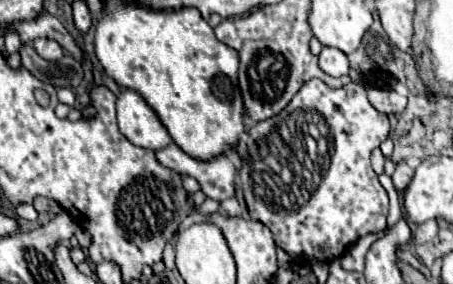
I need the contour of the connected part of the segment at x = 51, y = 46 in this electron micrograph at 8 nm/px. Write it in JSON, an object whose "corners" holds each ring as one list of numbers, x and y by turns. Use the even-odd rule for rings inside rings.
{"corners":[[37,38,37,40,33,42,33,46,35,46,37,54,39,54,41,58,45,58,45,60,59,60,59,58,63,58,63,54,65,54,65,50,59,46,59,42,49,40,49,38]]}

